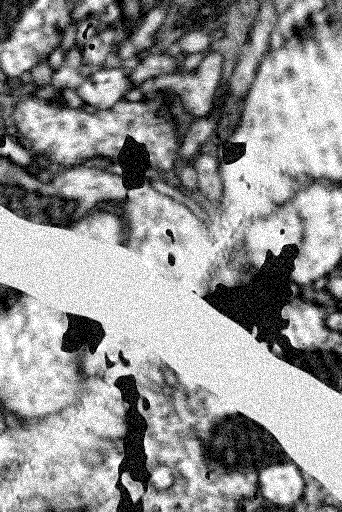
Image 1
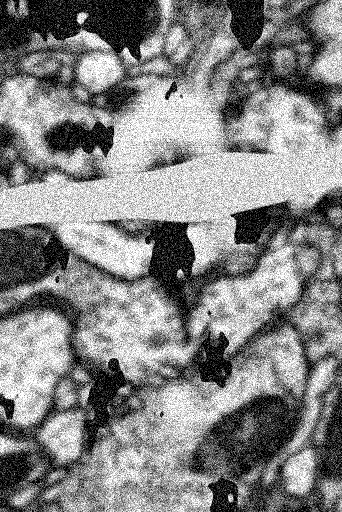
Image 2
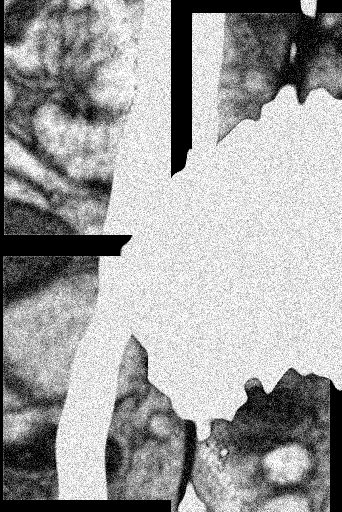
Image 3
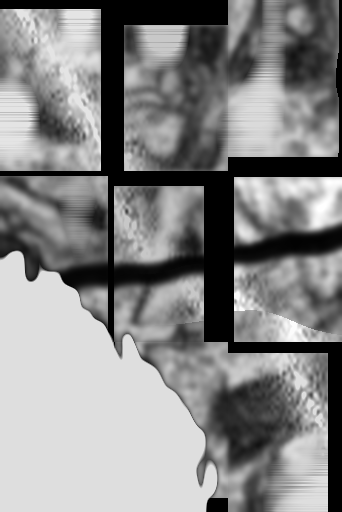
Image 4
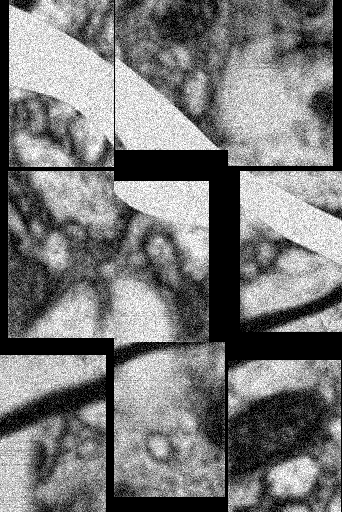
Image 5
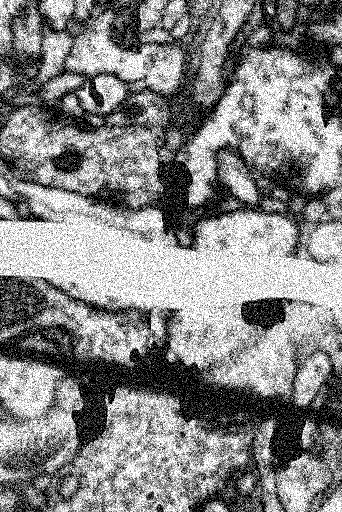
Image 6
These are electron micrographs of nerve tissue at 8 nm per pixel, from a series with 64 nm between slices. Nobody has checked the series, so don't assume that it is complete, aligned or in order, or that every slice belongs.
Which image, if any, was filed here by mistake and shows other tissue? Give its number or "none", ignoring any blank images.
none

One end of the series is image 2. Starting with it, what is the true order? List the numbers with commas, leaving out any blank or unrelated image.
2, 6, 4, 3, 1, 5

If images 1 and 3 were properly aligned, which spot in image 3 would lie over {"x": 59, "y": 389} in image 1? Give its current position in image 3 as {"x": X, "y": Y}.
{"x": 133, "y": 374}

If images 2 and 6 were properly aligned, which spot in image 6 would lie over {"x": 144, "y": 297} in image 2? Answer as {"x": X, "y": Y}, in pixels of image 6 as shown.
{"x": 126, "y": 334}

